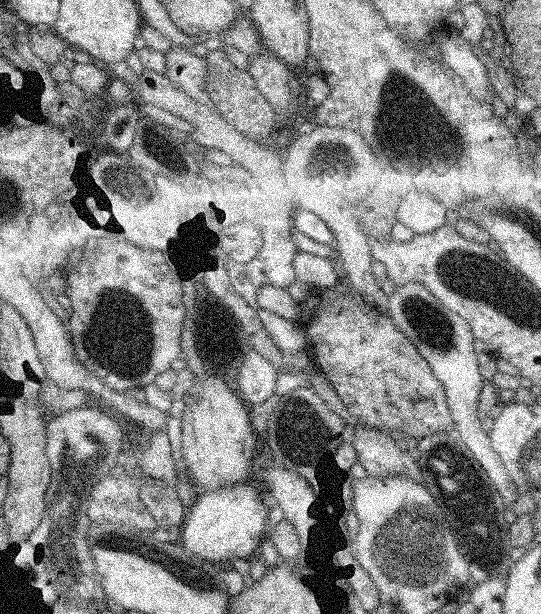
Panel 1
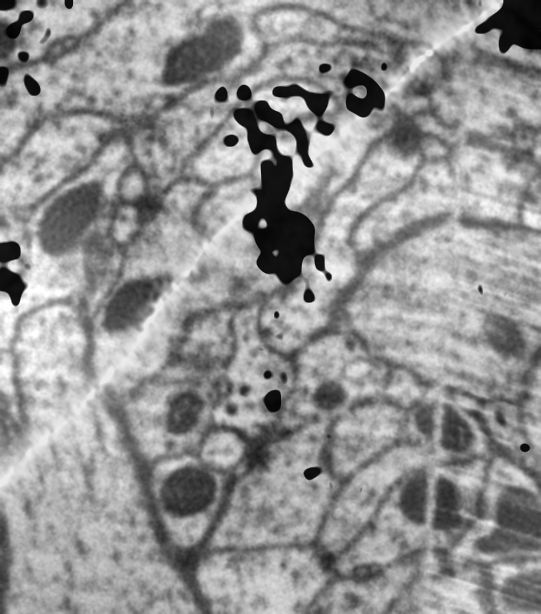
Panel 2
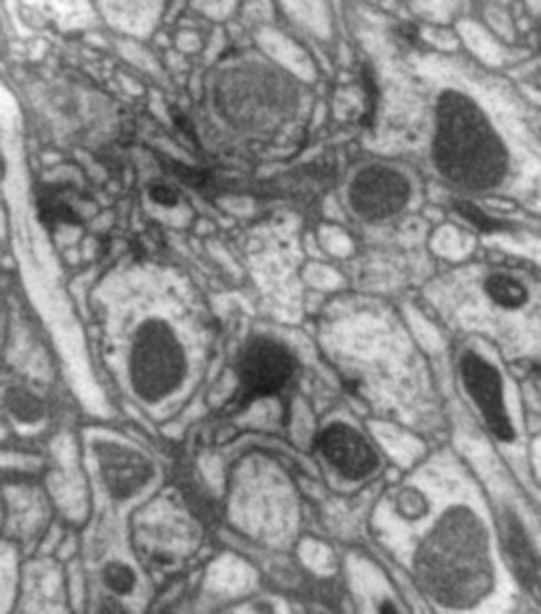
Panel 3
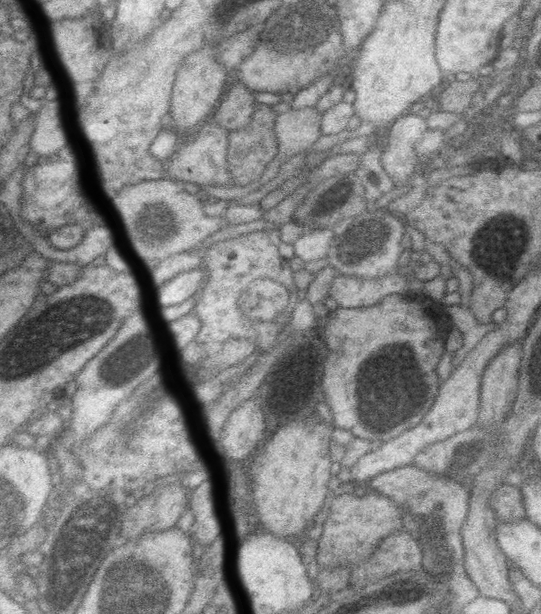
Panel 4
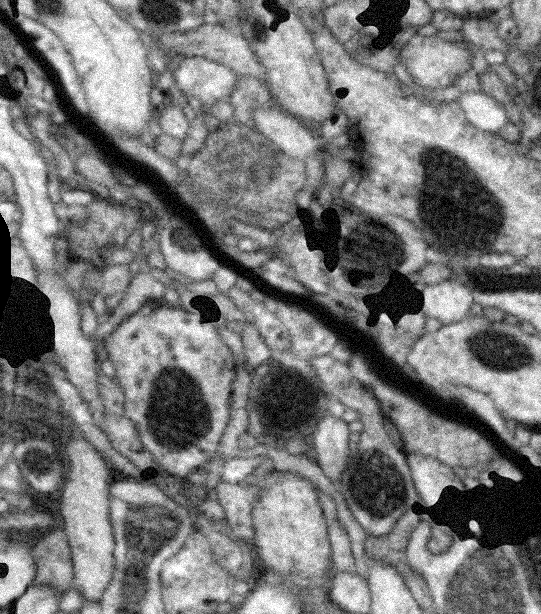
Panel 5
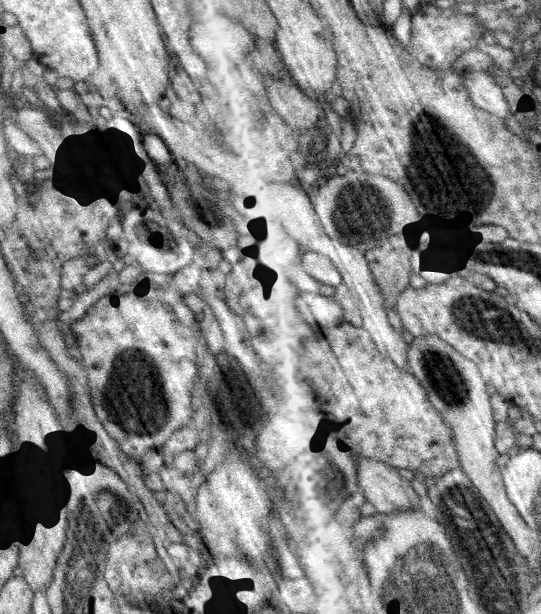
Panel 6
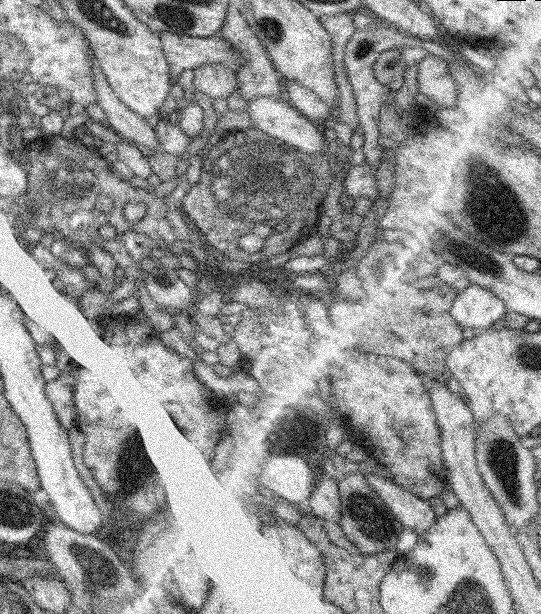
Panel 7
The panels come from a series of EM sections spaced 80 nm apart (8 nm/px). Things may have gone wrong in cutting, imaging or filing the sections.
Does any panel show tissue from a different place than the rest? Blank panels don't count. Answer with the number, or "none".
2

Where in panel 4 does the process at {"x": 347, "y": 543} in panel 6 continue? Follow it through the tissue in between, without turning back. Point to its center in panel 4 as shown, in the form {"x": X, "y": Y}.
{"x": 205, "y": 499}

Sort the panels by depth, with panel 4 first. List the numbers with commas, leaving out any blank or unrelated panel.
4, 1, 6, 5, 3, 7

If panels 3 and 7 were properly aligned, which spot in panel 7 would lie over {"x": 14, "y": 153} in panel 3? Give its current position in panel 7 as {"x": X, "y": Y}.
{"x": 23, "y": 233}

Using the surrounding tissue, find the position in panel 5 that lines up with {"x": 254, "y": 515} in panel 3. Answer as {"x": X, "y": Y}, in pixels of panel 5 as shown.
{"x": 286, "y": 555}

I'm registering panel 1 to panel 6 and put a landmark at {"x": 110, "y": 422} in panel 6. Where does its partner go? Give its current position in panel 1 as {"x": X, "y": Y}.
{"x": 93, "y": 364}

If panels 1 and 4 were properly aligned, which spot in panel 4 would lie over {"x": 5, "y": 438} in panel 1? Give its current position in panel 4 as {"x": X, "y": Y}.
{"x": 507, "y": 492}

